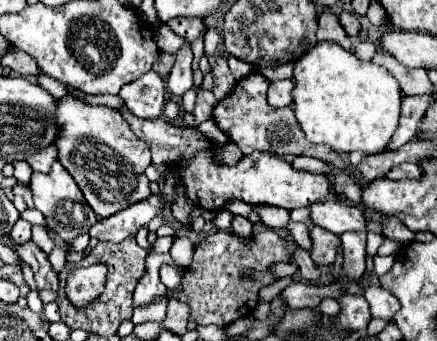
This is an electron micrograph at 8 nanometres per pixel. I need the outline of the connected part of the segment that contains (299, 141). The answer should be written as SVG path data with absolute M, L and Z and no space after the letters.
M251 72L245 78L241 78L235 84L235 88L231 90L231 94L227 98L223 98L221 102L217 102L215 108L213 108L213 120L215 120L217 128L221 132L225 132L225 136L243 150L243 154L251 154L251 152L259 150L259 152L271 152L271 154L277 154L277 156L317 158L325 164L333 164L335 168L343 170L347 176L351 176L355 180L357 186L367 186L365 182L359 180L359 176L355 176L347 168L345 160L335 150L315 150L315 144L305 140L303 130L299 128L299 122L295 120L295 114L293 114L291 108L271 108L271 106L267 106L265 84L271 84L271 82L265 76L261 76L259 72Z

